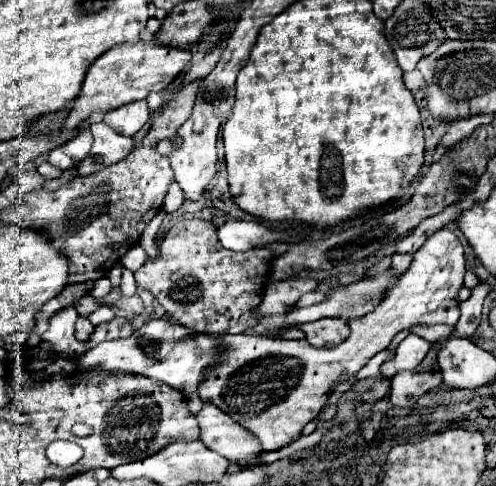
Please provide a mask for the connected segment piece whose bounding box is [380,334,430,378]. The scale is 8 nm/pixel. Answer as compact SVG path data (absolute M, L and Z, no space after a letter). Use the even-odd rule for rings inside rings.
M409 334L396 348L396 354L391 360L386 360L380 366L380 374L384 378L394 378L402 370L412 370L420 364L420 358L426 356L430 342L416 334ZM412 336L412 338L410 338Z

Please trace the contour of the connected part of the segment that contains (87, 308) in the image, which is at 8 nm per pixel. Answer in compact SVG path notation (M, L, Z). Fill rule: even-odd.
M86 294L82 300L78 300L78 304L74 304L74 308L76 308L80 314L84 314L84 316L88 316L90 312L94 312L99 307L100 305L90 294Z

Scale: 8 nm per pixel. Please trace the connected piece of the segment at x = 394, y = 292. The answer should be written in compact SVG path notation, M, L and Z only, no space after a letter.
M448 228L436 230L414 254L410 268L386 288L382 302L356 322L348 322L350 336L332 349L316 348L303 340L250 334L216 336L226 348L222 360L206 372L198 394L216 404L230 418L258 436L262 450L280 450L302 436L302 428L318 416L332 388L356 374L376 352L404 328L415 325L454 326L458 322L456 294L464 282L464 248Z

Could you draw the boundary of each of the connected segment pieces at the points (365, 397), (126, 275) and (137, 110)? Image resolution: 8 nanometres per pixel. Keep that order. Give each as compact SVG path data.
M376 380L374 386L360 396L360 400L362 402L376 402L376 400L384 398L388 394L388 390L390 390L390 380Z
M126 268L122 271L120 291L123 296L133 296L137 293L137 284L134 273Z
M138 100L134 104L126 104L122 108L116 108L108 114L104 114L104 122L114 128L118 134L134 136L146 122L148 122L150 110L146 100Z

